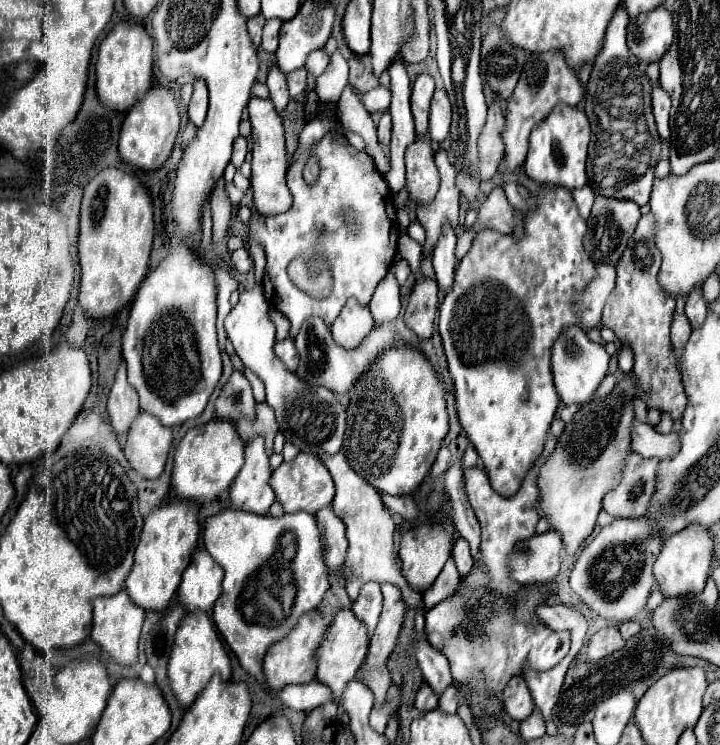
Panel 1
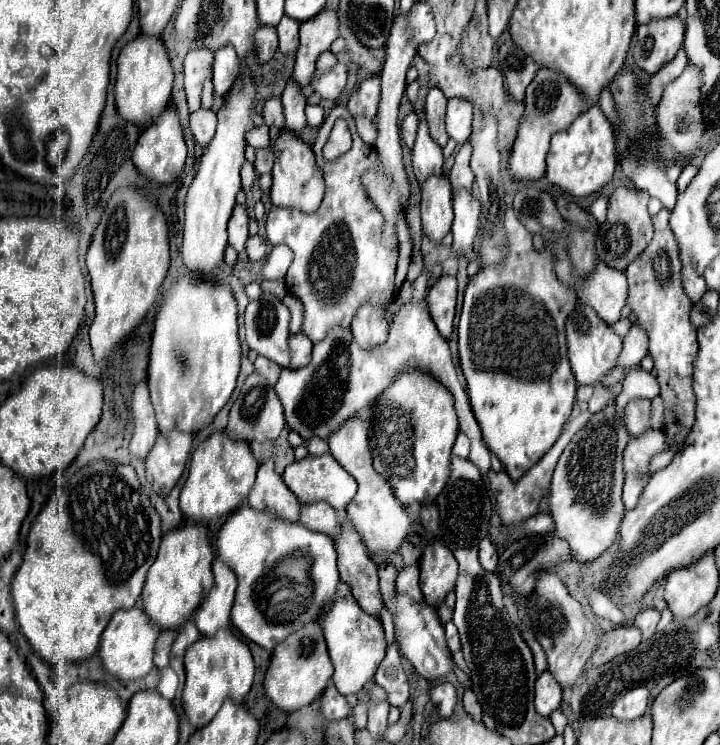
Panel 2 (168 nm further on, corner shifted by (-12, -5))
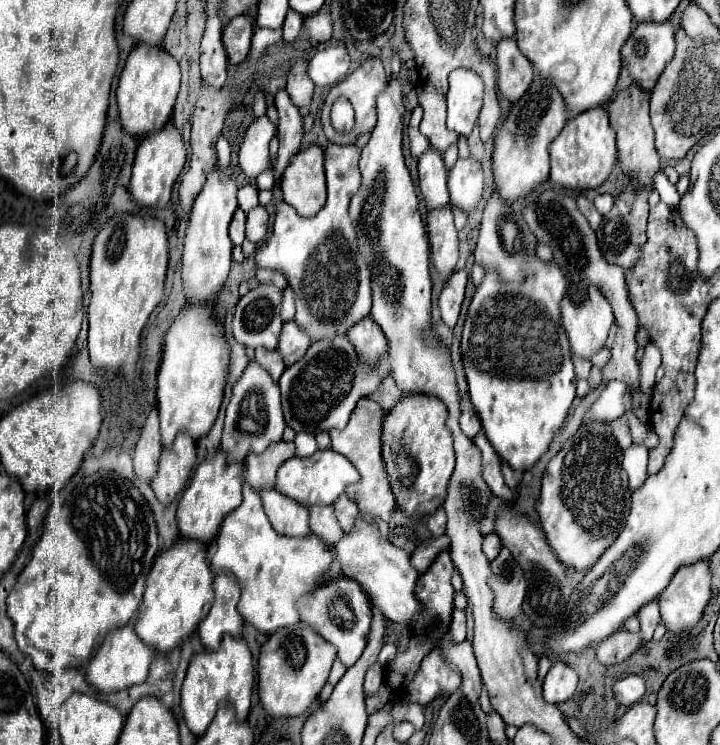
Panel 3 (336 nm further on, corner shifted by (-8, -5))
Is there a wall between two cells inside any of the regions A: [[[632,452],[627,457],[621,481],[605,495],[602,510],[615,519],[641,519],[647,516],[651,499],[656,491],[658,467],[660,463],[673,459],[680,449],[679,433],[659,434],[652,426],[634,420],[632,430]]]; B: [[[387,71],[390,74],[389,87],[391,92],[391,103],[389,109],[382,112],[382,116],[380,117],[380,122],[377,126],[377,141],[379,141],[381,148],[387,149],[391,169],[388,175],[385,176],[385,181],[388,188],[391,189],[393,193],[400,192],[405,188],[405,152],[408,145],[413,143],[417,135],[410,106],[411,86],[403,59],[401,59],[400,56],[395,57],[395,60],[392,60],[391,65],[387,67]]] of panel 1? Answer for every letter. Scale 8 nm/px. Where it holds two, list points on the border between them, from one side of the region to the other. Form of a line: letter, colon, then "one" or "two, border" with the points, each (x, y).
A: two, border (632, 452), (635, 451), (647, 458), (654, 457), (660, 462)
B: two, border (388, 110), (391, 129), (387, 149)

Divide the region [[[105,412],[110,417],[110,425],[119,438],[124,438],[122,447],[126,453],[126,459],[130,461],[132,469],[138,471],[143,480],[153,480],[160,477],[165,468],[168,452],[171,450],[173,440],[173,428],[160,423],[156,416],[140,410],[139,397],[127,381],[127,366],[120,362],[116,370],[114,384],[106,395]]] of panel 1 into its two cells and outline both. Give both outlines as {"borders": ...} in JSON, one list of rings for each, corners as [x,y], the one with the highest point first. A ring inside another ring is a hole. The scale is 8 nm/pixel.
{"borders":[[[[125,362],[118,364],[114,384],[106,395],[105,412],[110,417],[110,425],[119,438],[126,437],[130,424],[141,412],[138,394],[127,381]]],[[[141,411],[130,424],[122,447],[132,469],[138,471],[143,480],[160,477],[171,450],[173,428],[160,423],[156,416]]]]}

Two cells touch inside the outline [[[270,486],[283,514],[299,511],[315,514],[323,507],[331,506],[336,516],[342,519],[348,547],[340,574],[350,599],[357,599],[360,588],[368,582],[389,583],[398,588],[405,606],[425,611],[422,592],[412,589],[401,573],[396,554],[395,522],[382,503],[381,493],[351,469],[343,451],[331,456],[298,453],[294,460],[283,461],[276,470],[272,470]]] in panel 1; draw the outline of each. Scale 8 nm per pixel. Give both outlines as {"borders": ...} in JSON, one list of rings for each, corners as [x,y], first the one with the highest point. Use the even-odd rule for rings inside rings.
{"borders":[[[[343,451],[331,456],[323,454],[319,459],[327,467],[334,481],[335,495],[331,509],[345,525],[348,547],[340,574],[348,597],[357,599],[360,588],[368,582],[389,583],[398,588],[405,606],[425,611],[422,592],[412,589],[401,573],[400,560],[396,554],[395,522],[382,503],[381,493],[351,469]]],[[[298,453],[294,460],[283,461],[276,470],[272,470],[270,486],[275,493],[275,500],[280,503],[283,514],[305,513],[315,514],[323,507],[331,506],[335,495],[335,486],[330,472],[319,456],[310,453]]]]}

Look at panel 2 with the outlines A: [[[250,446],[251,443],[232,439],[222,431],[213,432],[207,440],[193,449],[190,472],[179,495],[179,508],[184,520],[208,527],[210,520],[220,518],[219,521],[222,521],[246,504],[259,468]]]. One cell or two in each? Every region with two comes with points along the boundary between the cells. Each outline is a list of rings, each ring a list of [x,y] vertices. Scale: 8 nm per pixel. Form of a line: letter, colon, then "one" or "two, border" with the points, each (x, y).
A: one

